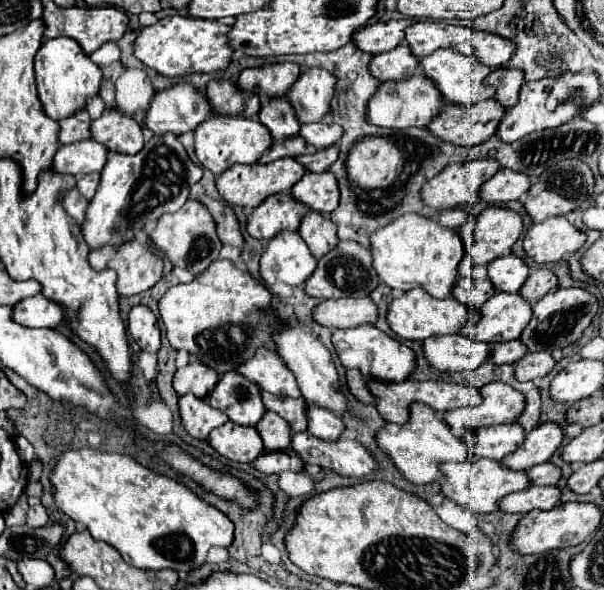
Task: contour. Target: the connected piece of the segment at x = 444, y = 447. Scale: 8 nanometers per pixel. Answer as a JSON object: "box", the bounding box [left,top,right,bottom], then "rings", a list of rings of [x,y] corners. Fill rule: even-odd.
{"box":[376,403,468,485],"rings":[[[424,403],[410,405],[408,423],[404,423],[404,425],[386,423],[376,433],[376,443],[390,457],[390,461],[402,473],[402,477],[416,485],[440,481],[440,469],[438,469],[440,463],[444,463],[444,461],[460,463],[460,461],[468,459],[466,443],[462,443],[462,439],[458,439],[448,429],[448,425],[444,425],[444,421],[436,415],[436,411]]]}

